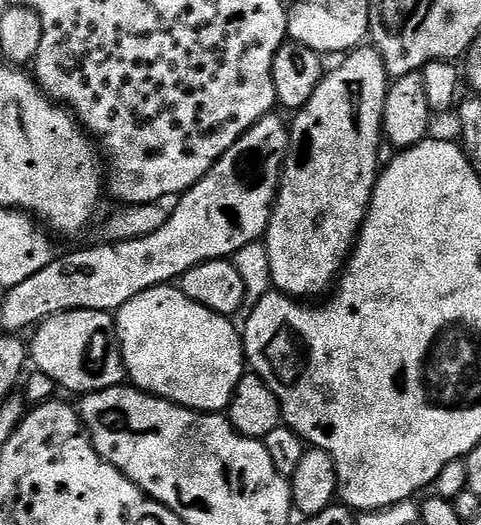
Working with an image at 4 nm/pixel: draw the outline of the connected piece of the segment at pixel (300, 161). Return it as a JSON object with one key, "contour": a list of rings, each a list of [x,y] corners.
{"contour":[[[362,46],[353,49],[344,57],[345,60],[334,72],[326,71],[321,78],[321,85],[311,94],[311,98],[296,113],[297,116],[291,120],[291,139],[289,141],[289,154],[285,158],[285,170],[281,174],[281,184],[277,187],[277,200],[273,204],[273,213],[269,219],[269,225],[265,231],[263,242],[267,246],[267,258],[271,258],[271,278],[273,288],[276,291],[284,292],[286,296],[294,298],[306,298],[305,296],[321,296],[334,287],[335,281],[340,277],[348,259],[353,245],[357,242],[357,235],[361,233],[361,227],[365,221],[365,215],[369,212],[369,203],[373,197],[373,191],[377,185],[379,175],[379,163],[377,155],[381,152],[383,145],[383,110],[385,109],[385,99],[389,93],[391,77],[385,68],[385,63],[381,53],[372,46]]]}

